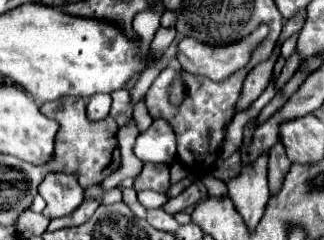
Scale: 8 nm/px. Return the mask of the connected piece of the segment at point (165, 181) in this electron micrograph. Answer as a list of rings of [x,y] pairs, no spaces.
[[[146,163],[134,179],[134,189],[136,191],[152,189],[152,191],[166,193],[170,189],[170,185],[172,185],[170,183],[170,167],[164,165],[164,163],[158,163],[158,165]]]

